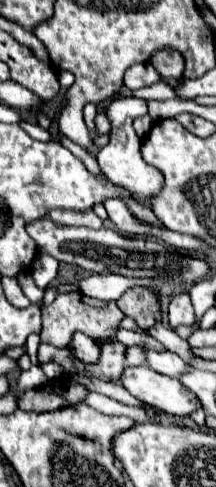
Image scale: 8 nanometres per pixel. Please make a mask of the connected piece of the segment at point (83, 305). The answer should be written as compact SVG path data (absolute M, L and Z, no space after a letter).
M72 292L72 294L60 294L50 306L42 308L42 332L40 332L40 340L58 348L66 348L72 340L74 332L84 332L86 336L100 340L106 336L116 334L116 326L118 322L124 318L124 314L117 307L115 301L96 301L96 304L90 302L94 298L82 296L80 292Z

